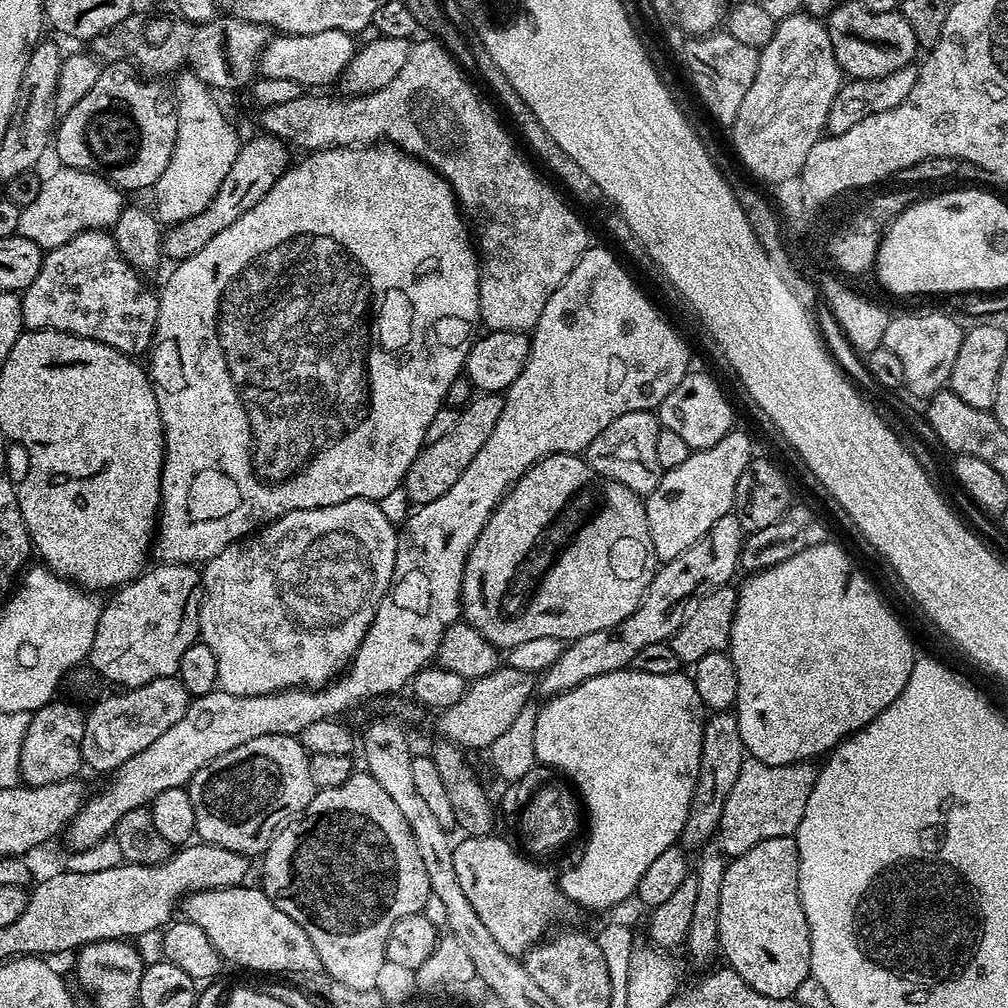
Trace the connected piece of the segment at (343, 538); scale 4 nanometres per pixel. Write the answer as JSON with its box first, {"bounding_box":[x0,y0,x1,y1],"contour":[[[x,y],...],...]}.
{"bounding_box":[199,500,398,696],"contour":[[[351,500],[321,508],[306,510],[296,508],[293,512],[279,516],[271,524],[265,524],[251,536],[235,540],[203,565],[199,639],[208,644],[210,650],[214,650],[214,659],[218,662],[219,691],[239,696],[265,696],[271,692],[282,692],[290,688],[305,687],[315,690],[332,683],[343,673],[354,658],[362,638],[366,638],[366,630],[378,610],[378,602],[382,602],[394,574],[398,528],[388,521],[387,514],[380,507],[381,505],[375,500]]]}

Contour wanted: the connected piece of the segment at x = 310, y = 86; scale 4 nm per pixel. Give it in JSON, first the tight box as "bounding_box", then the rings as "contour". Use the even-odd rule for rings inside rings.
{"bounding_box":[258,30,358,90],"contour":[[[322,30],[322,34],[276,34],[262,50],[258,72],[266,79],[290,79],[308,90],[320,90],[323,84],[335,85],[346,70],[353,54],[358,51],[353,33],[342,30]]]}

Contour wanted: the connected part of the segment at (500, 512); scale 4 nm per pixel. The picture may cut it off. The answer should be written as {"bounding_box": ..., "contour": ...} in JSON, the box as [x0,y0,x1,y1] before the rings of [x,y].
{"bounding_box":[460,452,657,650],"contour":[[[559,452],[532,464],[530,470],[526,470],[526,474],[522,474],[522,478],[518,478],[511,490],[501,498],[499,506],[488,515],[486,526],[482,526],[482,534],[478,534],[466,558],[460,591],[462,616],[466,623],[474,626],[474,630],[478,630],[478,634],[482,634],[482,638],[489,640],[498,650],[513,648],[518,646],[518,642],[527,642],[529,638],[558,638],[571,642],[582,638],[582,634],[594,634],[594,630],[606,630],[630,618],[630,614],[634,614],[634,610],[642,602],[657,567],[656,551],[650,542],[642,497],[634,490],[622,486],[622,482],[614,482],[595,472],[583,455]]]}

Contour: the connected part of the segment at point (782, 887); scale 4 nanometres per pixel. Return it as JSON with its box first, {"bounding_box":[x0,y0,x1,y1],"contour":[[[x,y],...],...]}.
{"bounding_box":[718,836,812,1000],"contour":[[[779,836],[778,838],[766,838],[762,842],[758,842],[758,846],[754,846],[750,850],[746,850],[746,854],[735,857],[725,867],[724,877],[722,878],[722,898],[718,902],[718,938],[720,940],[719,951],[724,952],[727,967],[733,968],[743,980],[749,984],[754,990],[758,990],[758,994],[766,994],[766,998],[782,998],[787,1000],[795,997],[796,991],[804,984],[804,979],[809,979],[812,967],[810,966],[810,930],[806,922],[806,914],[802,910],[802,902],[800,901],[800,891],[798,890],[798,846],[792,836]]]}

